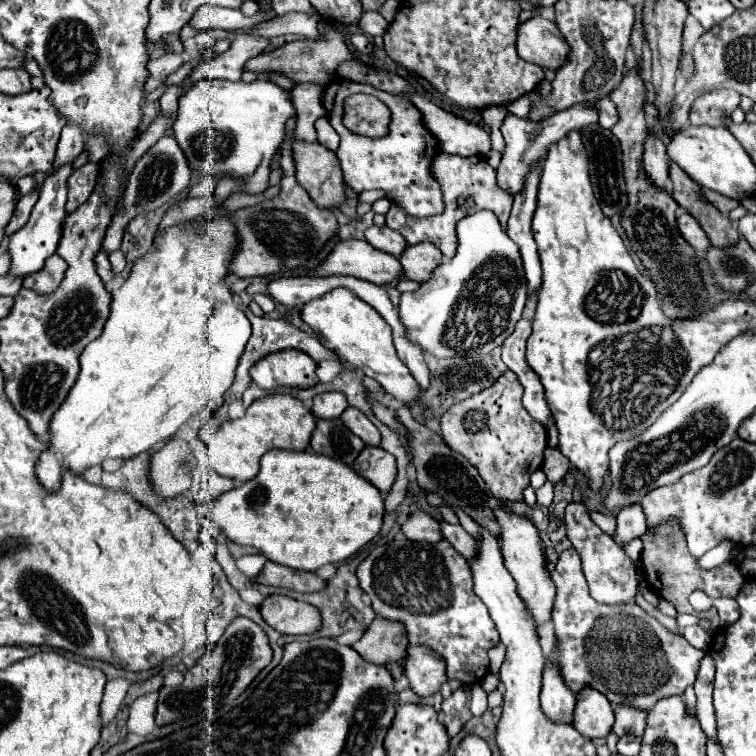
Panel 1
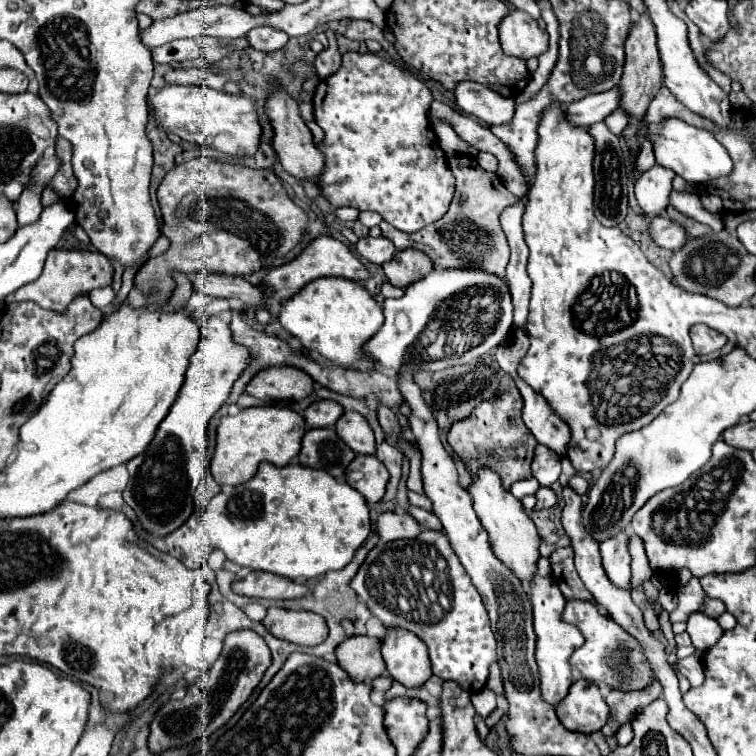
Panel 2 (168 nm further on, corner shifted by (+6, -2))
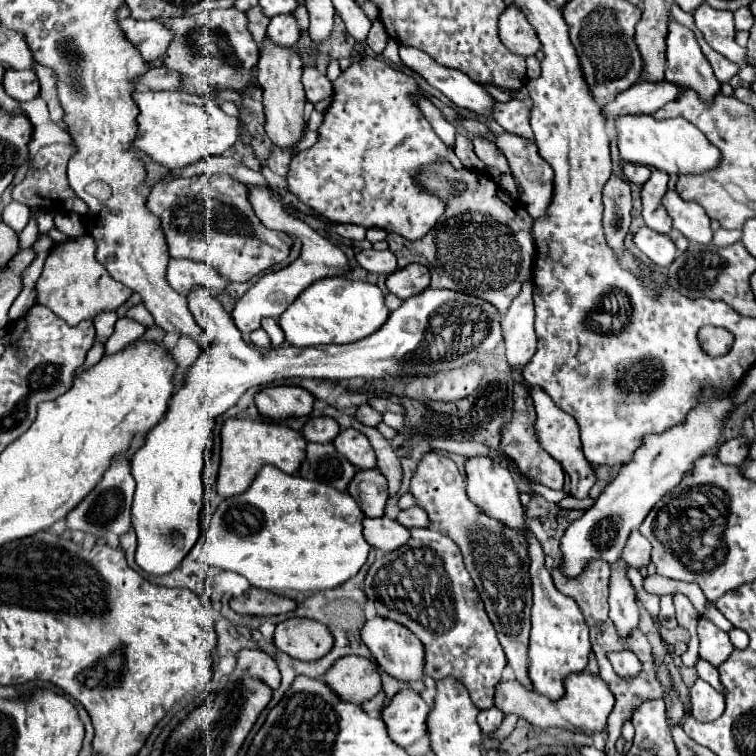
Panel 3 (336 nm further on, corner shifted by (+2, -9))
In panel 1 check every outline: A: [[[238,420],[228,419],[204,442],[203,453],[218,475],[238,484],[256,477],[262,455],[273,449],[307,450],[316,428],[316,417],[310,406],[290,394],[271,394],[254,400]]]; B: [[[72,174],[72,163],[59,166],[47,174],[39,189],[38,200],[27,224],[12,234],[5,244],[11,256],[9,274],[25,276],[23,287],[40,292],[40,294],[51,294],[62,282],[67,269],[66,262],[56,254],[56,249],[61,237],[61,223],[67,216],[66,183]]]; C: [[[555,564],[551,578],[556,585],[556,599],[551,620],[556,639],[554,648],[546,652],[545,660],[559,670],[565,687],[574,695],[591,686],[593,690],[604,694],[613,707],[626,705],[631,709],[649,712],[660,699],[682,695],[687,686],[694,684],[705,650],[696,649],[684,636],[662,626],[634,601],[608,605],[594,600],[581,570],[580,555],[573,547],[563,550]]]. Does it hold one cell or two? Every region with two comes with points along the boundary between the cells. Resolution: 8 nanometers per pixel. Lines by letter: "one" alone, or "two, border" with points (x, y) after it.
A: one
B: two, border (55, 253), (45, 261), (38, 271), (25, 277)
C: one

